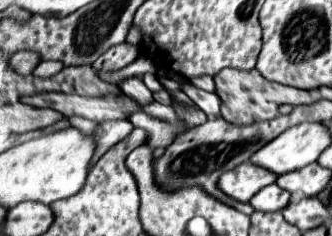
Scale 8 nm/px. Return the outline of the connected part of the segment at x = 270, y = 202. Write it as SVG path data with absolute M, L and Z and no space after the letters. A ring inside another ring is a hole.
M269 184L269 186L261 188L251 198L251 206L255 210L261 210L261 212L277 212L287 204L289 204L289 192L279 188L277 184Z

